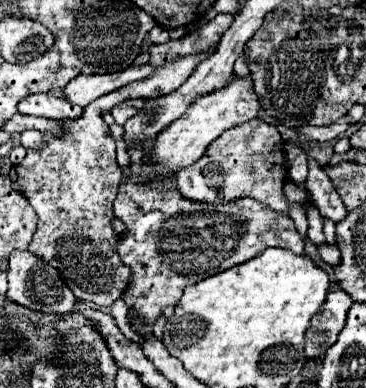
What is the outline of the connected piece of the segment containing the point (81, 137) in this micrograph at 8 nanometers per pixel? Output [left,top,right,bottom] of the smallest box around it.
[16,54,204,306]

